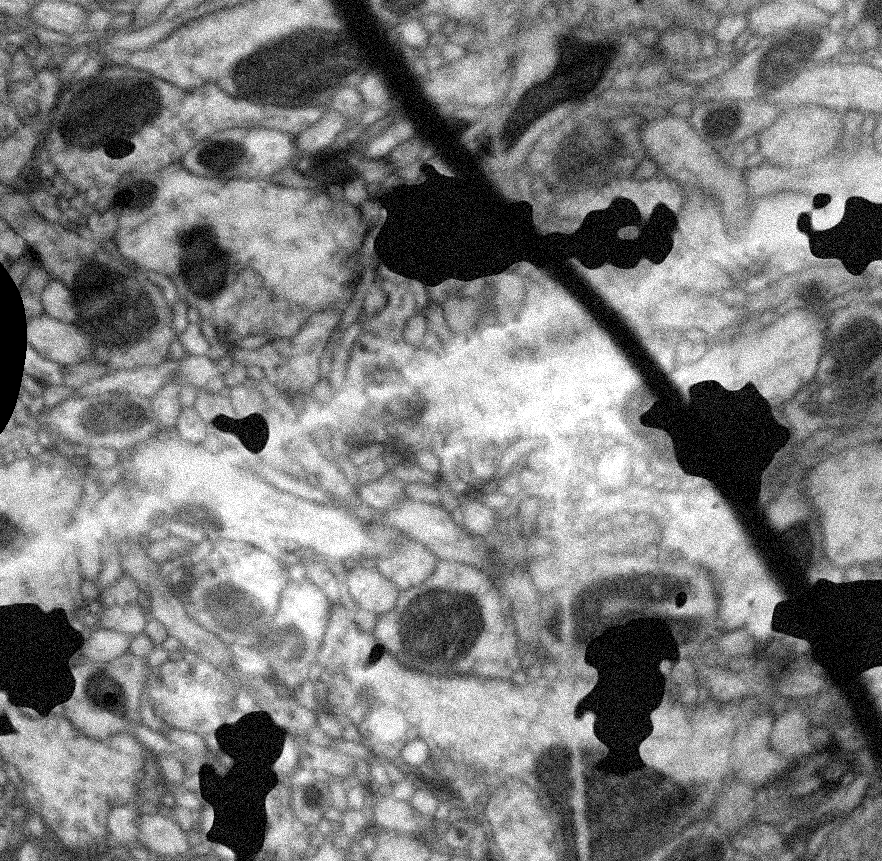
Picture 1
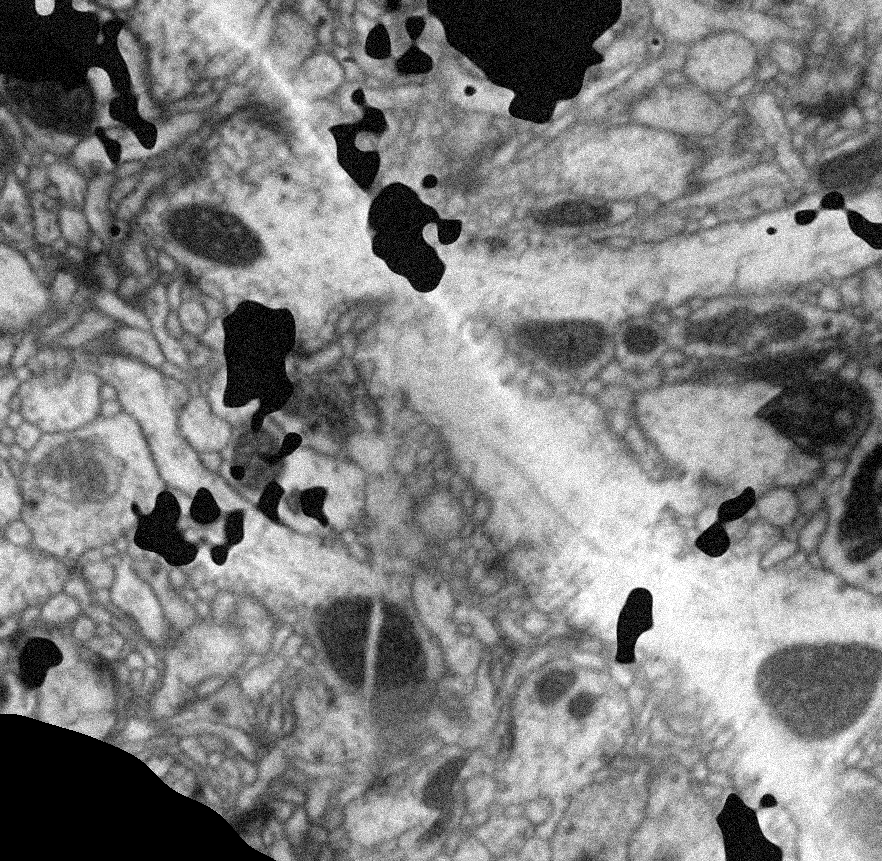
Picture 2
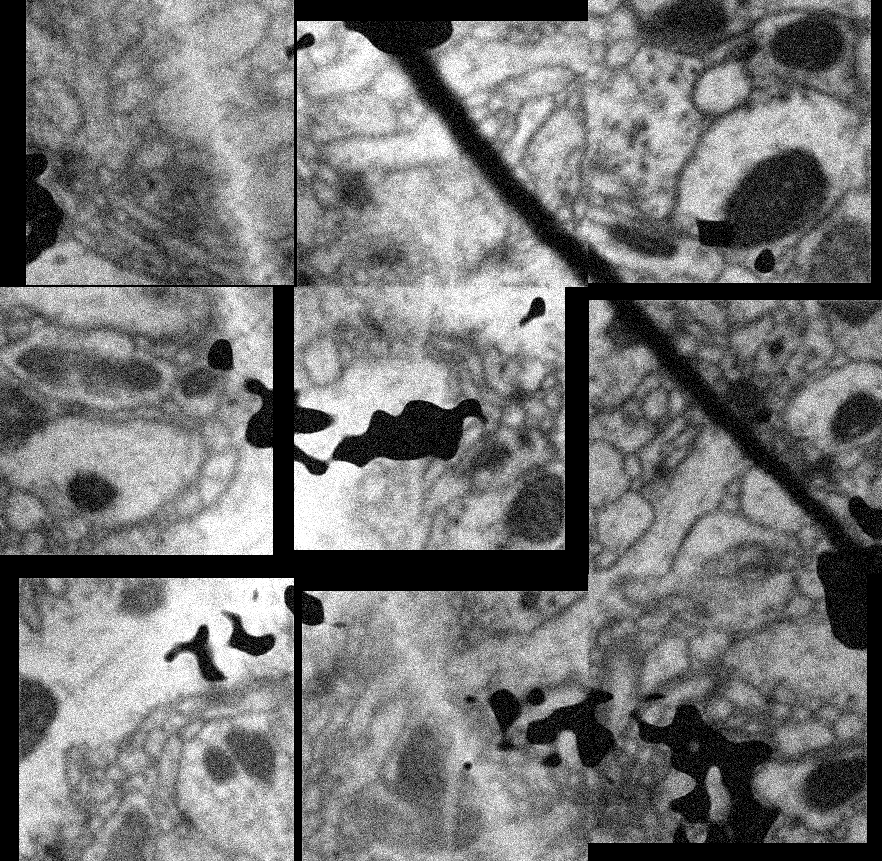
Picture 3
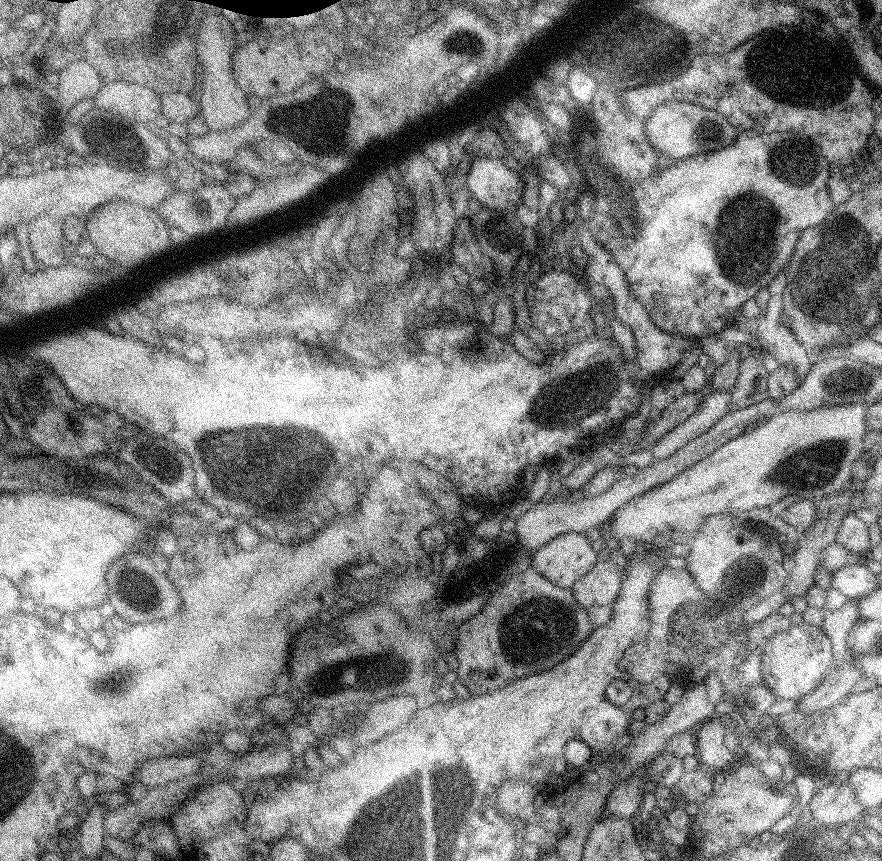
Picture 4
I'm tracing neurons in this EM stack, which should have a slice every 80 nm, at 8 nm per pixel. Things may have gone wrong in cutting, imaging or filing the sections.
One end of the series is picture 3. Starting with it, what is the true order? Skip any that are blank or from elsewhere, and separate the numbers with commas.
3, 2, 4, 1

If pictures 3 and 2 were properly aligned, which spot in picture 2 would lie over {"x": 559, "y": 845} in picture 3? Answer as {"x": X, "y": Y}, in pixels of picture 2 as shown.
{"x": 239, "y": 738}

